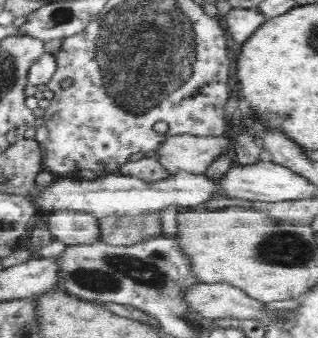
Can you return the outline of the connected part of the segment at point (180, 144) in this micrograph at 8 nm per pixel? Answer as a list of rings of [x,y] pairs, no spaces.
[[[226,131],[210,136],[183,135],[169,137],[154,154],[174,174],[205,176],[209,165],[227,157],[235,149],[233,145],[235,141]]]

